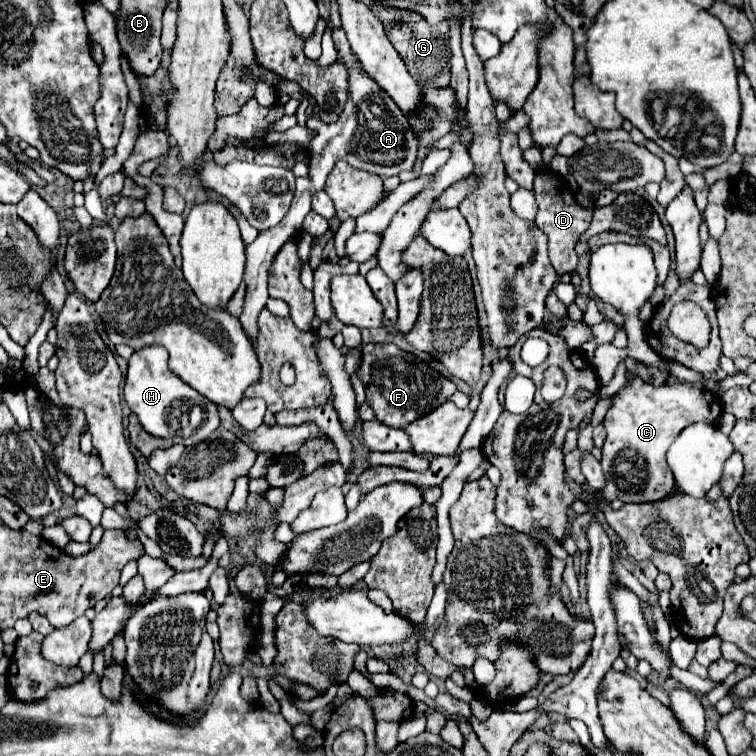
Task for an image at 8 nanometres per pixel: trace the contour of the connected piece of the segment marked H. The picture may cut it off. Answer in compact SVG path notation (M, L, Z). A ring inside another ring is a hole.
M148 345L144 349L138 349L132 353L128 361L128 375L124 385L124 399L128 407L136 413L142 427L160 439L170 439L172 443L180 445L196 445L196 441L202 441L212 433L218 425L218 407L212 405L206 397L200 397L192 387L184 385L170 369L168 369L168 351L162 345ZM192 407L200 407L204 413L202 423L196 429L190 429L190 411Z

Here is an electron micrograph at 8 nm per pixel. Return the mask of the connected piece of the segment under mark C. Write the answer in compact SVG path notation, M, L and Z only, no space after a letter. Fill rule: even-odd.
M634 379L630 385L622 387L614 399L612 407L608 409L604 417L604 427L606 427L606 441L602 447L602 469L606 473L606 489L604 493L604 503L610 503L614 499L622 499L624 503L654 503L662 501L664 497L672 495L676 489L676 479L666 463L666 451L670 443L680 435L680 431L686 425L692 423L716 423L720 417L720 399L714 397L710 391L700 389L700 385L690 385L690 383L664 383L662 387L654 387L648 383L642 383L640 379Z

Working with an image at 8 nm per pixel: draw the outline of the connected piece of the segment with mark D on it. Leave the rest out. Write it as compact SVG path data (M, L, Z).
M538 169L536 179L534 179L534 193L536 193L536 203L538 203L538 213L534 223L546 233L548 237L548 257L552 267L556 269L558 275L572 273L578 263L578 255L574 251L574 245L578 243L578 237L590 227L592 221L592 207L582 207L576 201L576 193L570 189L568 181L554 173L552 169Z

